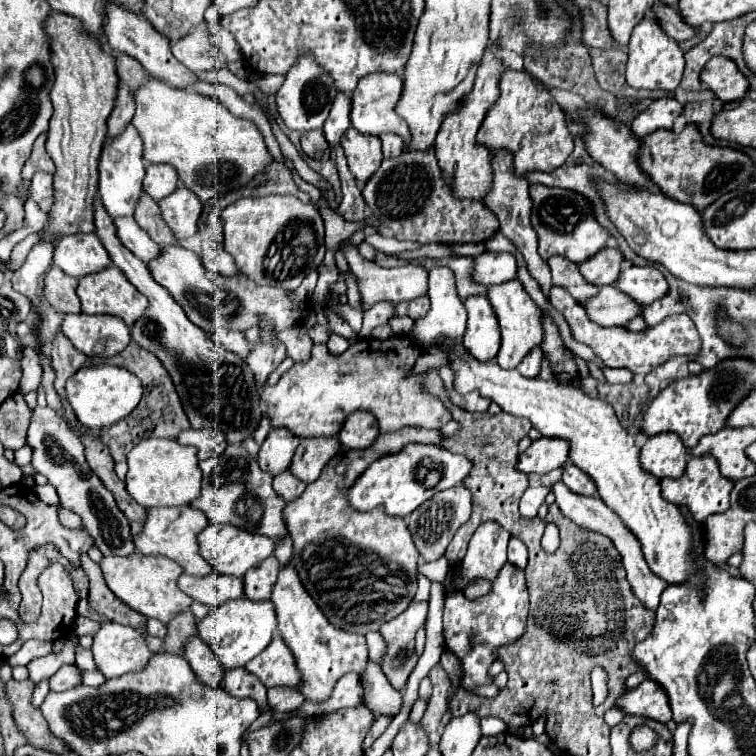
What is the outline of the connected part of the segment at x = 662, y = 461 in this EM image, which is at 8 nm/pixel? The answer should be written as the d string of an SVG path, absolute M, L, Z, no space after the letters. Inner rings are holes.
M656 434L642 446L640 464L656 478L680 478L686 468L686 448L678 434Z

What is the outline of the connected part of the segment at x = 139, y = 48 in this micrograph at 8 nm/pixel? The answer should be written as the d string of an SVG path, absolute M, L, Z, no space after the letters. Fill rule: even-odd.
M108 4L106 8L106 24L104 24L104 34L106 40L110 44L110 48L114 52L128 52L132 58L136 58L154 78L168 82L174 88L192 88L198 82L198 76L190 70L186 70L186 66L182 66L172 54L170 54L170 40L162 38L162 34L158 34L158 30L154 30L154 26L150 26L150 22L146 22L146 18L124 10L118 4Z

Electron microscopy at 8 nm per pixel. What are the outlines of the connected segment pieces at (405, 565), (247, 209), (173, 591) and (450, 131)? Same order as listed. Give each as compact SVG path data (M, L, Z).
M402 428L398 432L380 434L376 442L366 450L342 450L338 452L322 470L320 478L306 486L302 498L298 502L288 502L284 506L284 522L288 534L294 540L294 566L296 572L314 598L318 608L324 616L340 630L366 634L370 630L378 630L384 622L390 622L398 614L406 610L416 594L416 562L418 550L412 542L412 534L406 528L404 518L392 518L382 508L370 512L356 512L346 504L346 488L380 456L394 454L408 444L442 444L446 436L440 430L426 430L426 428Z
M266 196L266 198L242 198L234 204L226 206L222 210L224 220L224 250L234 258L238 270L242 270L244 276L254 280L256 284L268 284L266 272L264 272L264 258L268 252L268 246L274 242L274 238L284 230L284 226L292 220L312 220L316 230L316 242L322 254L324 248L324 224L320 214L312 208L312 204L300 202L296 196Z
M134 552L124 558L116 556L104 556L100 562L104 580L108 588L132 610L144 614L146 618L156 618L162 624L168 624L168 620L182 612L188 610L192 600L176 586L178 576L182 574L182 566L178 566L174 560L166 556L146 556L140 552Z
M490 42L490 46L484 50L482 62L474 80L474 88L470 90L470 94L466 94L466 98L462 98L462 102L458 102L458 108L452 114L446 114L434 142L438 164L442 166L444 176L452 182L452 190L454 194L458 194L458 198L482 200L484 194L490 190L490 182L492 182L490 150L486 150L484 146L478 146L476 132L488 108L498 100L498 94L500 94L498 82L502 76L502 60L496 56L496 48L498 44Z

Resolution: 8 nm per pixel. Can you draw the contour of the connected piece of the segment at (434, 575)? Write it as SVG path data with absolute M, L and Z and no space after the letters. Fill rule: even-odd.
M442 556L442 558L438 558L438 560L430 562L430 564L424 564L420 568L420 572L424 576L428 576L430 580L438 580L438 582L444 584L444 578L446 578L446 572L448 572L448 558Z

